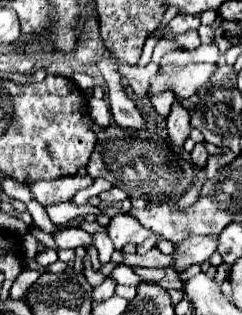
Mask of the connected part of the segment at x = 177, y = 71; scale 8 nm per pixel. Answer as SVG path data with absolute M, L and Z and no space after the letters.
M191 63L191 65L163 65L151 79L147 95L159 95L171 89L177 97L191 97L201 85L209 83L209 77L217 65L213 63Z

